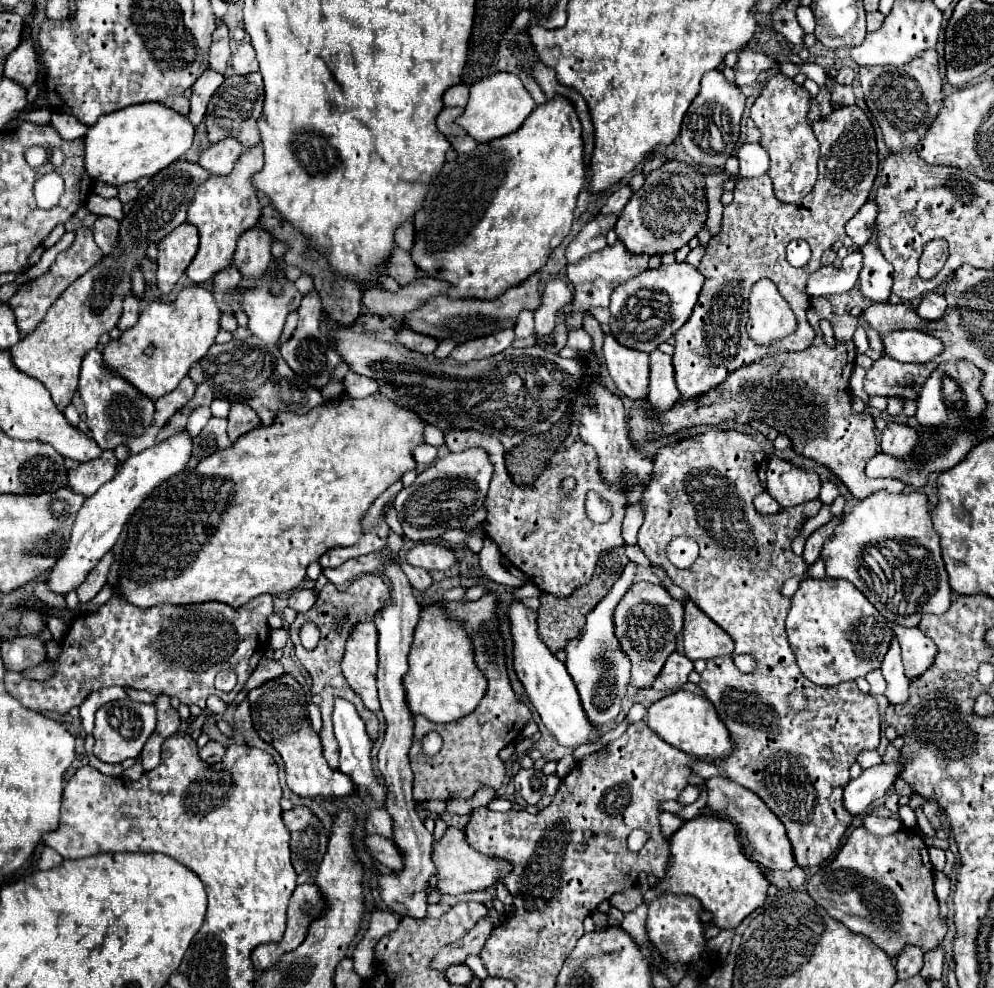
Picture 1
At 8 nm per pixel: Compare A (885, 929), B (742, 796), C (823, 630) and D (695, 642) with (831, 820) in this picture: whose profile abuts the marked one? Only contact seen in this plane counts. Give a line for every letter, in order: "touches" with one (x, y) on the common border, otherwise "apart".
A: touches (841, 842)
B: touches (768, 808)
C: touches (796, 657)
D: touches (718, 626)

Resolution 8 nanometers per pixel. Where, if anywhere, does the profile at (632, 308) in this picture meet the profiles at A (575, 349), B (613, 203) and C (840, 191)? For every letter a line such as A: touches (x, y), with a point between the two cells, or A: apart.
A: apart
B: apart
C: touches (696, 301)

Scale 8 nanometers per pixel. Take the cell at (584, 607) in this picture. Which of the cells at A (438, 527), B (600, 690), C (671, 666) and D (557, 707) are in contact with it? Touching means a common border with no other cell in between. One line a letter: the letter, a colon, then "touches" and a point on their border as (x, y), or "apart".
A: apart
B: touches (597, 605)
C: apart
D: touches (540, 635)

